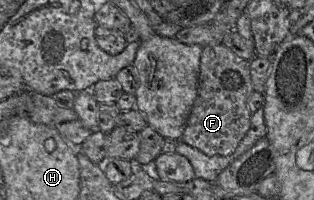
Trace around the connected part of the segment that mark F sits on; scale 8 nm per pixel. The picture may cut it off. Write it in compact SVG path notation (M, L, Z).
M222 43L203 47L197 96L180 140L207 156L232 154L250 128L252 113L249 110L249 99L253 91L249 61L240 58Z

